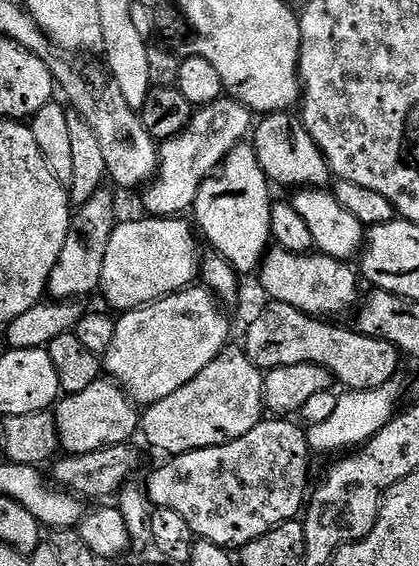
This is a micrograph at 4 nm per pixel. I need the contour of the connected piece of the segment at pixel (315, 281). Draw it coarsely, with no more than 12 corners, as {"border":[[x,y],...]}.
{"border":[[273,246],[261,260],[272,303],[314,318],[352,309],[346,261]]}

